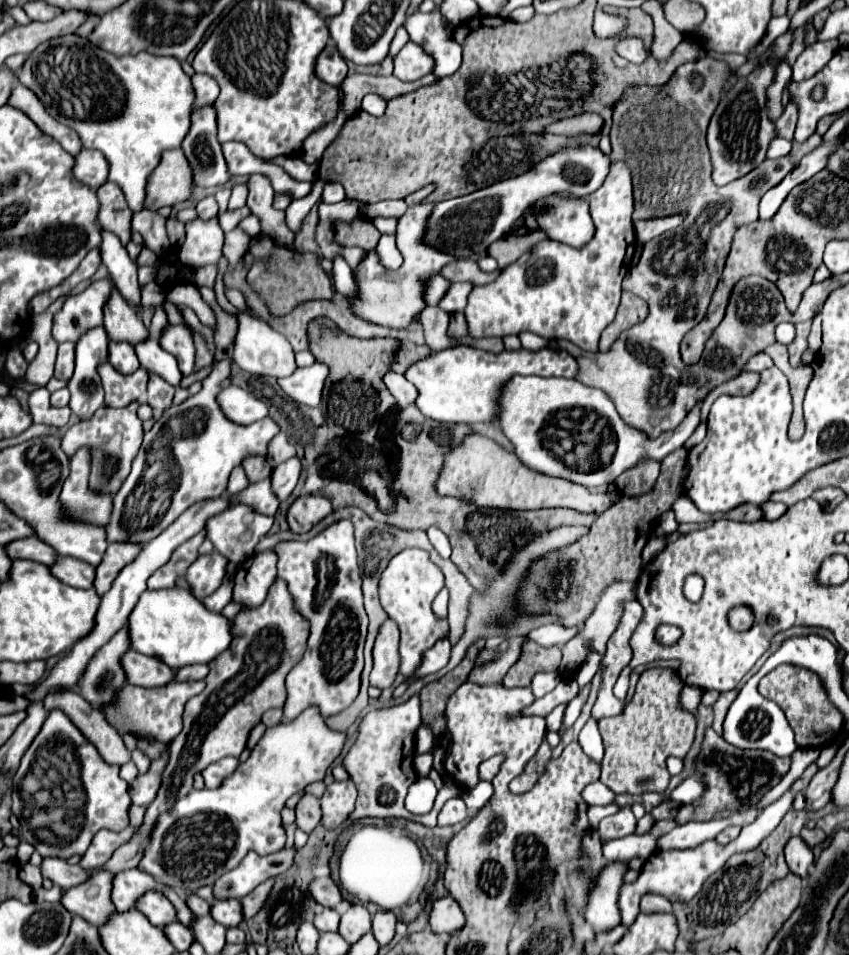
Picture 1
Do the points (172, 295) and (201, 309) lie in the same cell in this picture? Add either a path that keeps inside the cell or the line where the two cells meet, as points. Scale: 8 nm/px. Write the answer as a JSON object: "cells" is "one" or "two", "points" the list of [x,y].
{"cells":"one","points":[[188,294]]}

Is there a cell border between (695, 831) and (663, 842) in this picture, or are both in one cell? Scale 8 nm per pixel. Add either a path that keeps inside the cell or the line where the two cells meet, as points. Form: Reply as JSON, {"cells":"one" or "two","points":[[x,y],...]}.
{"cells":"one","points":[[690,831]]}

